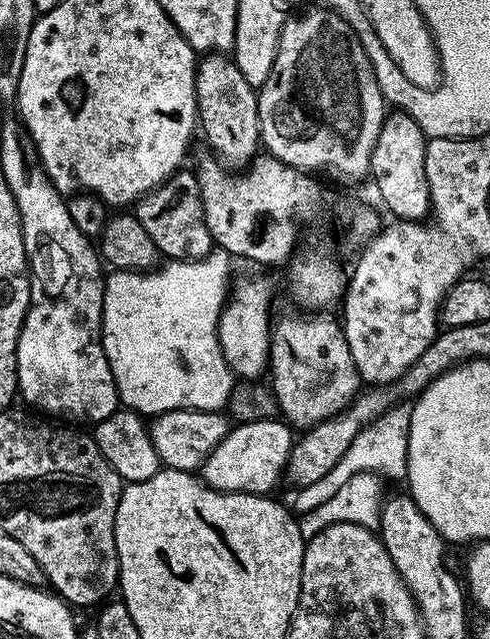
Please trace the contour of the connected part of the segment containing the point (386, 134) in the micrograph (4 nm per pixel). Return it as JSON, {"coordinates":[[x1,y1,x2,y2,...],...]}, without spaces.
{"coordinates":[[402,112,388,113,383,119,381,136,373,148,370,181,375,181,375,190,387,210,396,219,404,222,418,222,432,213,431,193,425,176,425,148,429,139,421,132,417,120]]}

